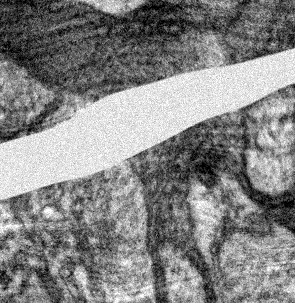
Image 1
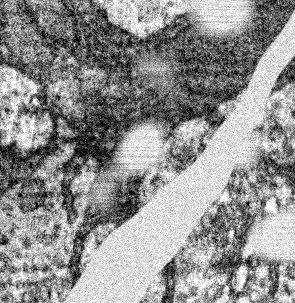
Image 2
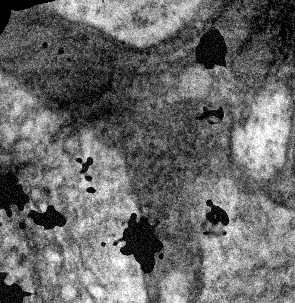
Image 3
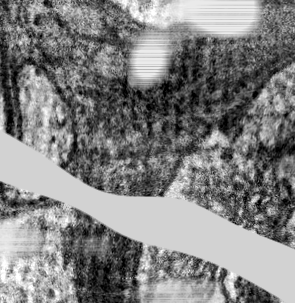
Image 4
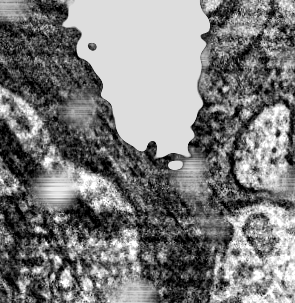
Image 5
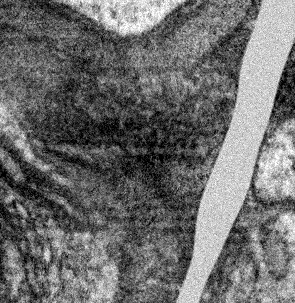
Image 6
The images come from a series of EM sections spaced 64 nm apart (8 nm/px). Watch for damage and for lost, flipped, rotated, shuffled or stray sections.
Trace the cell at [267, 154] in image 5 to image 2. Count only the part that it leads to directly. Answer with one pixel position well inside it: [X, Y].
[20, 131]

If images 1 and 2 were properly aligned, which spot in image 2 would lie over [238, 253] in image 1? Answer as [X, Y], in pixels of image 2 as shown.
[49, 222]

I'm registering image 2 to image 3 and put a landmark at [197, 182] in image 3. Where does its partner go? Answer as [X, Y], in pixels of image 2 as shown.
[84, 171]

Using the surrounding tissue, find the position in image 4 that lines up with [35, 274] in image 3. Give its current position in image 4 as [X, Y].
[247, 298]

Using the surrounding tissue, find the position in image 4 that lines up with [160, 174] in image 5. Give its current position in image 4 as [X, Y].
[140, 161]

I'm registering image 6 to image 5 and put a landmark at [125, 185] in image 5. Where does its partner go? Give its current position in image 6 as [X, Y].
[118, 183]

